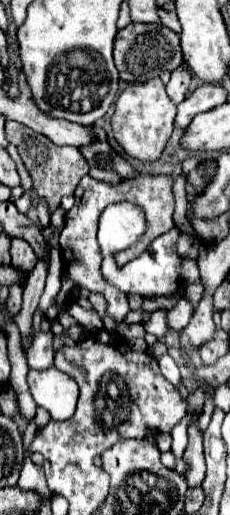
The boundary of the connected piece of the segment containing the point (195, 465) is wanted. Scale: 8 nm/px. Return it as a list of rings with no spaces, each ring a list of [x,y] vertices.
[[[197,419],[189,423],[189,443],[187,443],[183,459],[187,463],[185,477],[187,477],[189,487],[201,485],[205,477],[205,459],[203,459],[203,433],[197,427]]]

